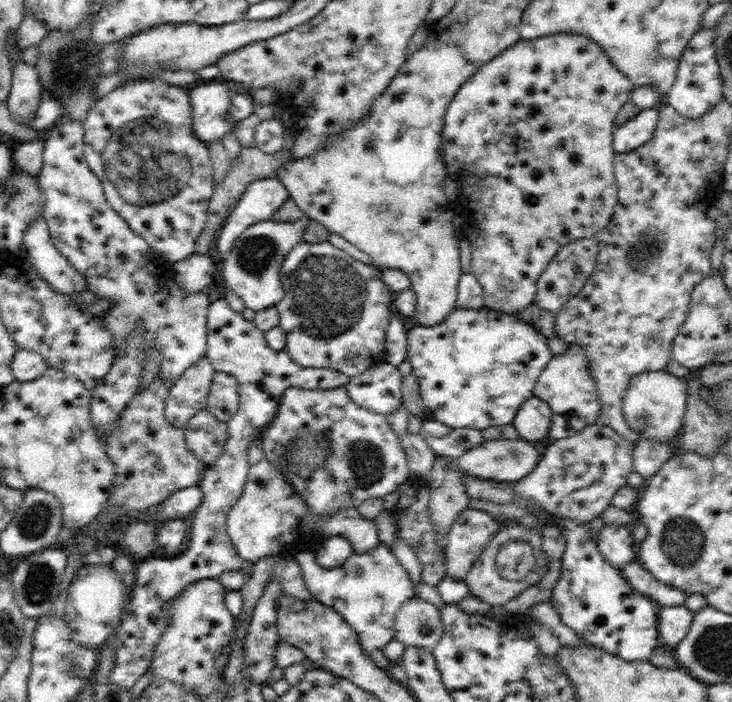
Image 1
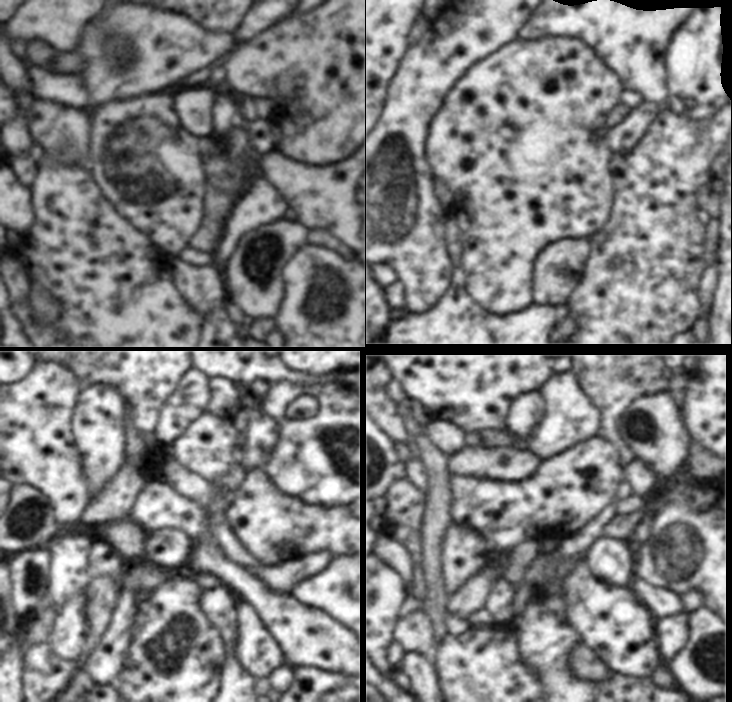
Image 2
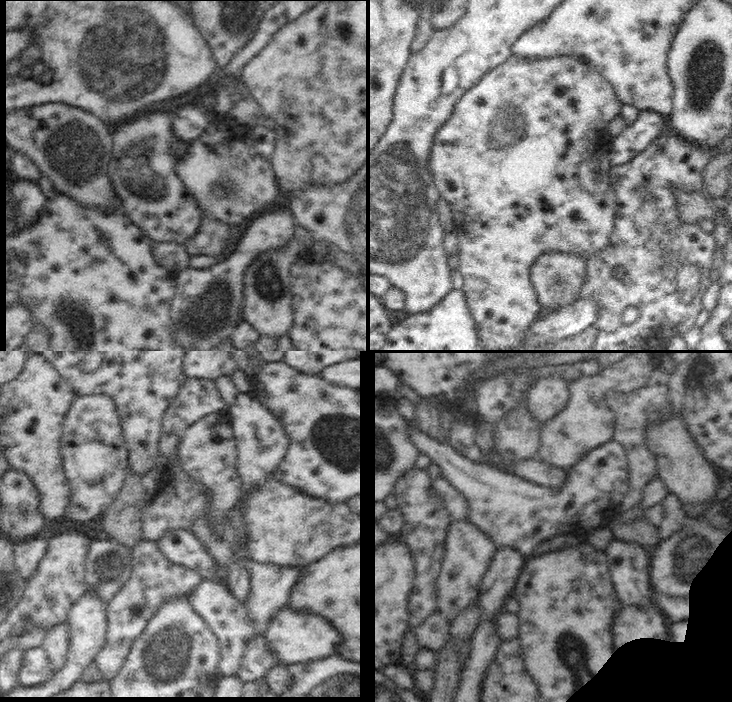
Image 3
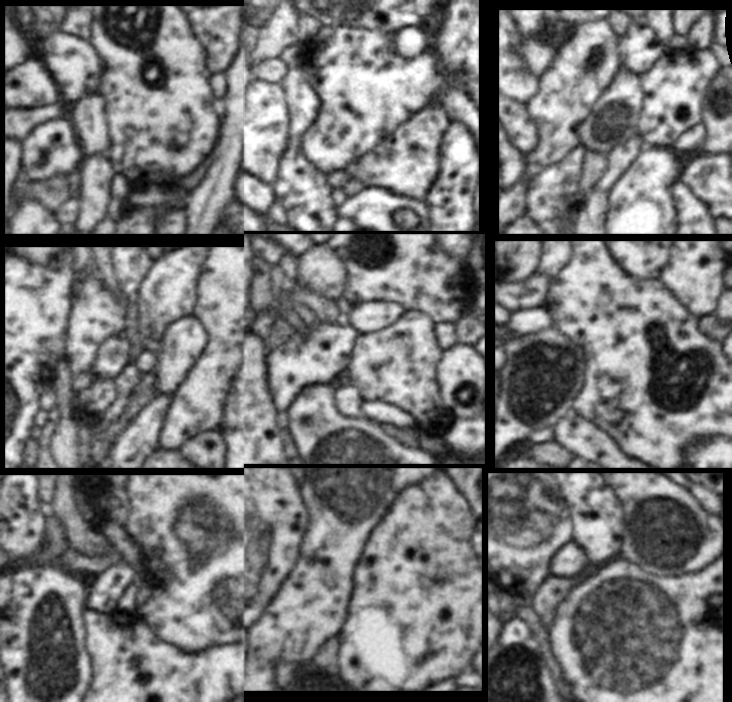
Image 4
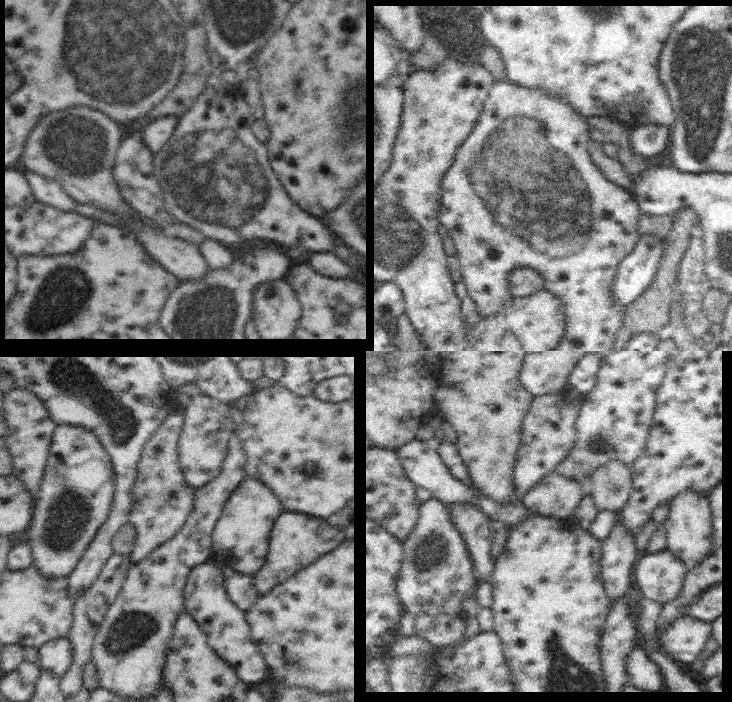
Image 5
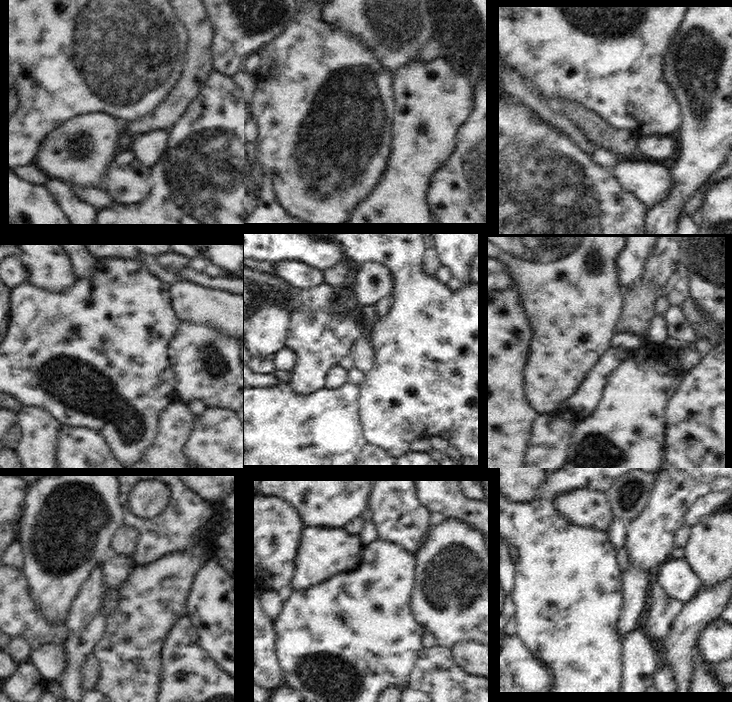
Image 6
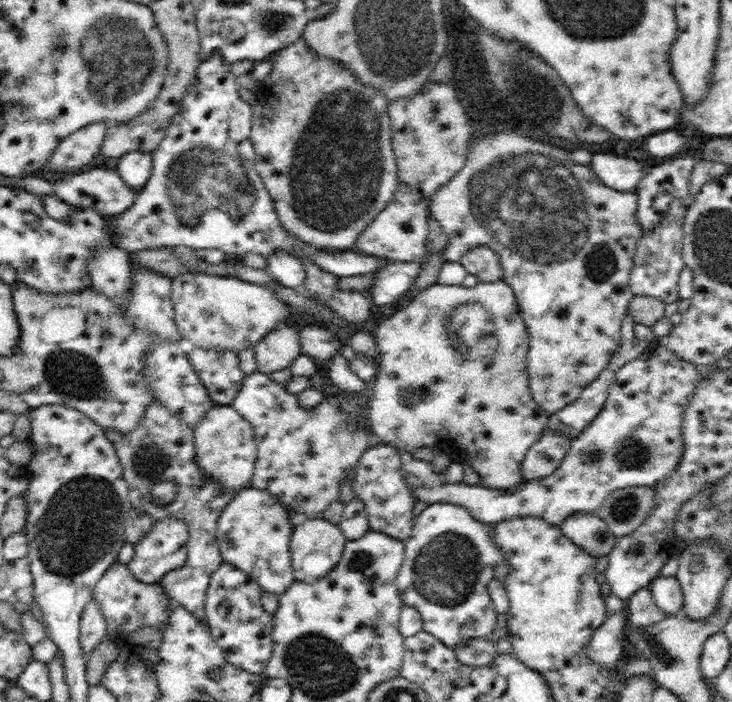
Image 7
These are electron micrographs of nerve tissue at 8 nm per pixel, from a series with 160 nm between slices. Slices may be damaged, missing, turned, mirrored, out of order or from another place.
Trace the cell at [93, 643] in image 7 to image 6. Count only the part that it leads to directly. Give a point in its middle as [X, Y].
[88, 602]

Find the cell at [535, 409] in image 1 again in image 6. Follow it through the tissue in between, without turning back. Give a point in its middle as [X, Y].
[530, 196]

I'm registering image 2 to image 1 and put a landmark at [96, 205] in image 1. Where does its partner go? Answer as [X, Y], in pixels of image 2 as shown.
[95, 201]

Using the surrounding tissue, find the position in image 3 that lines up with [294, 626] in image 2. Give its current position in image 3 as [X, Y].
[295, 621]

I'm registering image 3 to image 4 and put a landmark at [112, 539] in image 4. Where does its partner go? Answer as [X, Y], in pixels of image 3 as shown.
[633, 185]

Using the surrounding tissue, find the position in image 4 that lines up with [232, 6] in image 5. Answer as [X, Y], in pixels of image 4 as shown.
[516, 679]

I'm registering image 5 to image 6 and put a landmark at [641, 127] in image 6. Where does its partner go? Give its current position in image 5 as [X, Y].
[639, 127]

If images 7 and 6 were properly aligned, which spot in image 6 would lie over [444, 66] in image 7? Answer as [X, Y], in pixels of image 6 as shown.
[442, 54]

